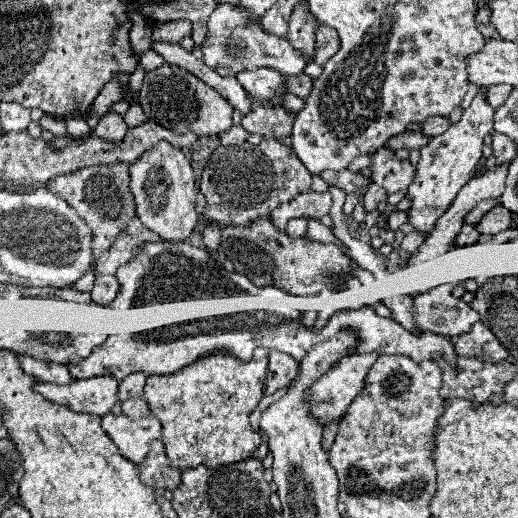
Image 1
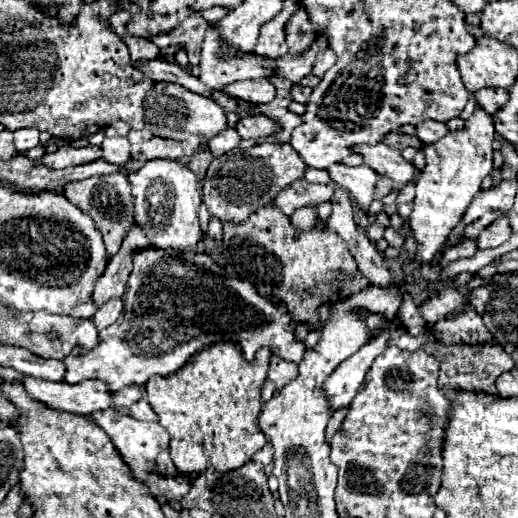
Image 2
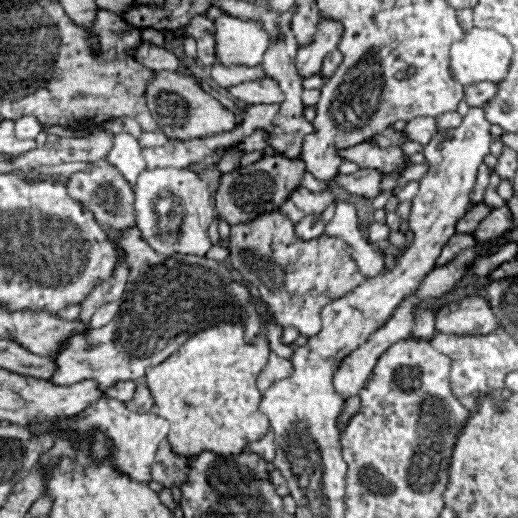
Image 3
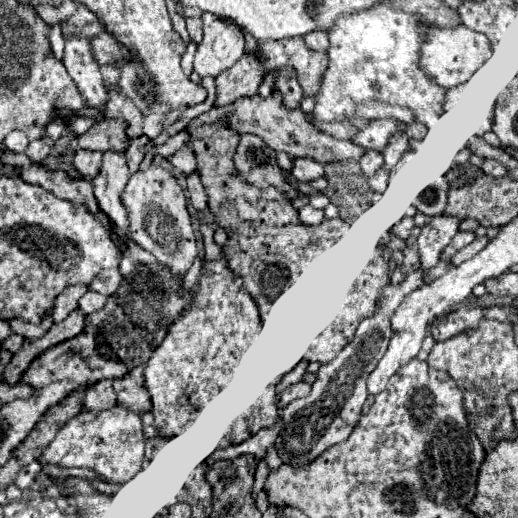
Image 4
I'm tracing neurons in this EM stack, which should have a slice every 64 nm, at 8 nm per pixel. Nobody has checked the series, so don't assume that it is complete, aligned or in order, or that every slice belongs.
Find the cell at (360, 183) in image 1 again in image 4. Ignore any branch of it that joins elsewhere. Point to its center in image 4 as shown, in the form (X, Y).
(372, 161)

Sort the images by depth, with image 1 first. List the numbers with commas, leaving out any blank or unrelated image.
1, 2, 3, 4

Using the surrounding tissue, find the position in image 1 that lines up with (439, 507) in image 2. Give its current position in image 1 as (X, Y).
(440, 514)

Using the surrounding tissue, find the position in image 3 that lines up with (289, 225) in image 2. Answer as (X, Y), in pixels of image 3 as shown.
(291, 235)

